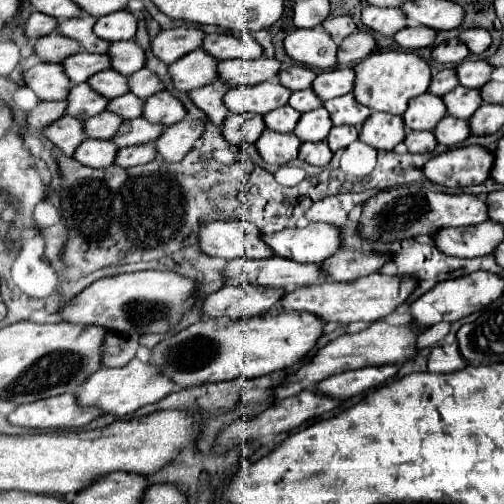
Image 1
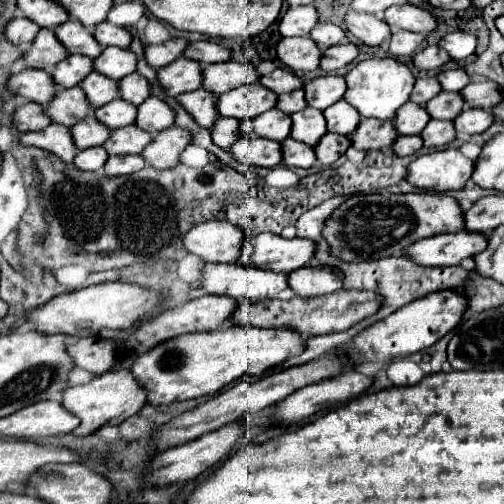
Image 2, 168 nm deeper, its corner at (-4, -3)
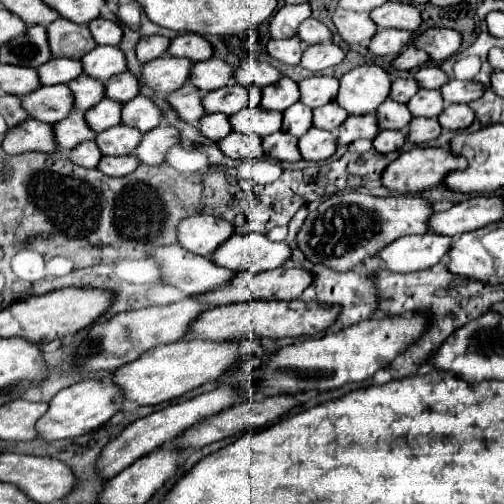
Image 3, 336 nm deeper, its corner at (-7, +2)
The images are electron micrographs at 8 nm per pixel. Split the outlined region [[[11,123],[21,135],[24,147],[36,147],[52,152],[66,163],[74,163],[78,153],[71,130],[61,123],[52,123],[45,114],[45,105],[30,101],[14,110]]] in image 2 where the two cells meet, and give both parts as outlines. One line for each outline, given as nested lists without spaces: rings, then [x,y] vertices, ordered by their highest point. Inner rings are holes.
[[[30,101],[14,110],[11,123],[20,133],[29,133],[45,129],[52,124],[49,115],[45,114],[45,105]]]
[[[52,123],[42,130],[21,133],[19,142],[24,147],[36,147],[52,152],[66,163],[74,163],[78,153],[70,128],[62,126],[61,123]]]

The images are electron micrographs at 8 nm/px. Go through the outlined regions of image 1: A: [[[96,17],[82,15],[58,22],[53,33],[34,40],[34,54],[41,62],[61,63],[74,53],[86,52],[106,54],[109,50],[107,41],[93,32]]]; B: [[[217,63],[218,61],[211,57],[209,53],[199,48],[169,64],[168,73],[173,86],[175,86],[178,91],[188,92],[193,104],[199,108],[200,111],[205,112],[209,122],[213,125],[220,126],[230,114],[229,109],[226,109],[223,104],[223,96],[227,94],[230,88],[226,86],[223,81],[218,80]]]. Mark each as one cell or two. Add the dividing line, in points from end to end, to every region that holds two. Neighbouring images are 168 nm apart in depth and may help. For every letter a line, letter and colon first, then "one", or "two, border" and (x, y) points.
A: two, border (54, 31), (65, 37), (73, 38), (83, 50)
B: two, border (217, 80), (215, 79), (203, 86), (187, 91)

